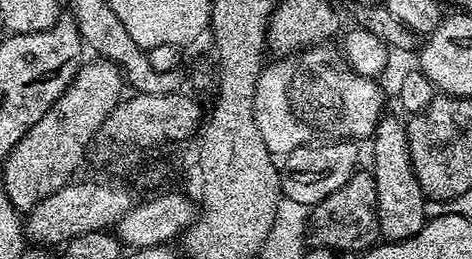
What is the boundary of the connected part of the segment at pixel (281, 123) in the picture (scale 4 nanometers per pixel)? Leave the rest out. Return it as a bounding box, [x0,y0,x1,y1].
[254,51,384,155]

